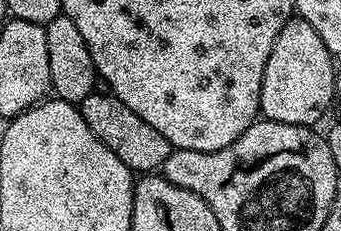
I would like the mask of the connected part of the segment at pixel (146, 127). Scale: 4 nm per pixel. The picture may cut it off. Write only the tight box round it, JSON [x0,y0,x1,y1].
[80,92,171,176]

